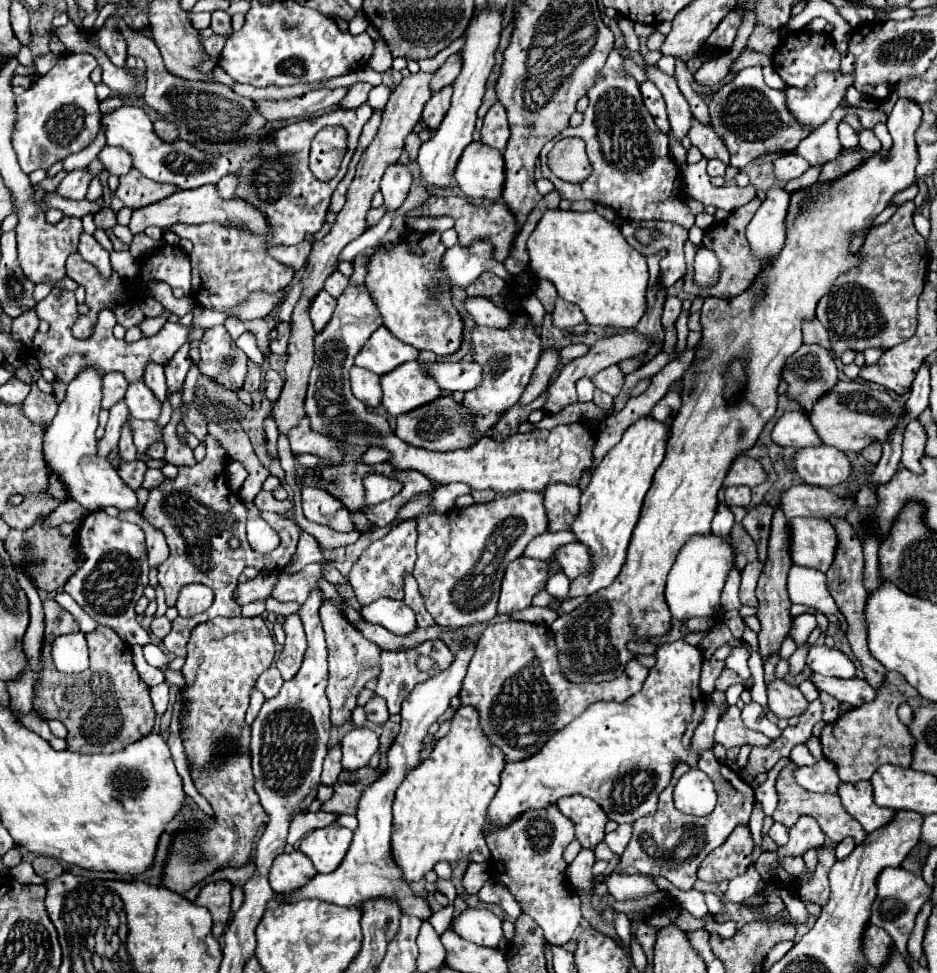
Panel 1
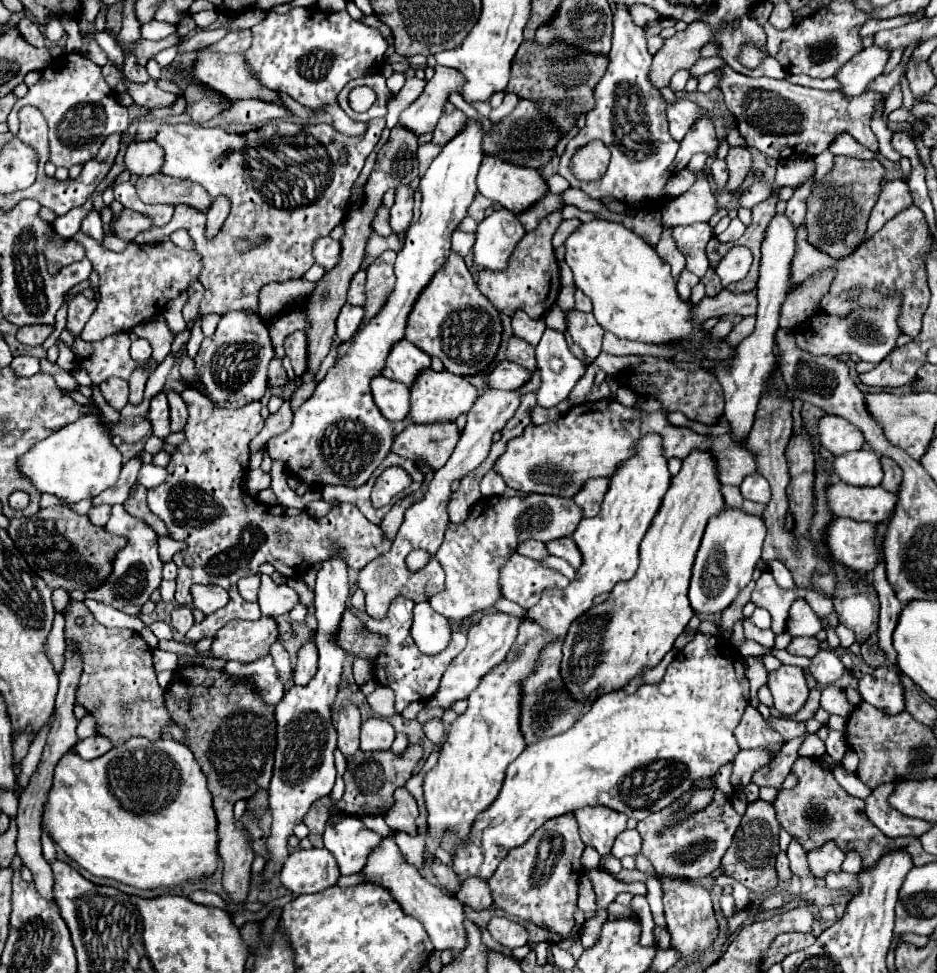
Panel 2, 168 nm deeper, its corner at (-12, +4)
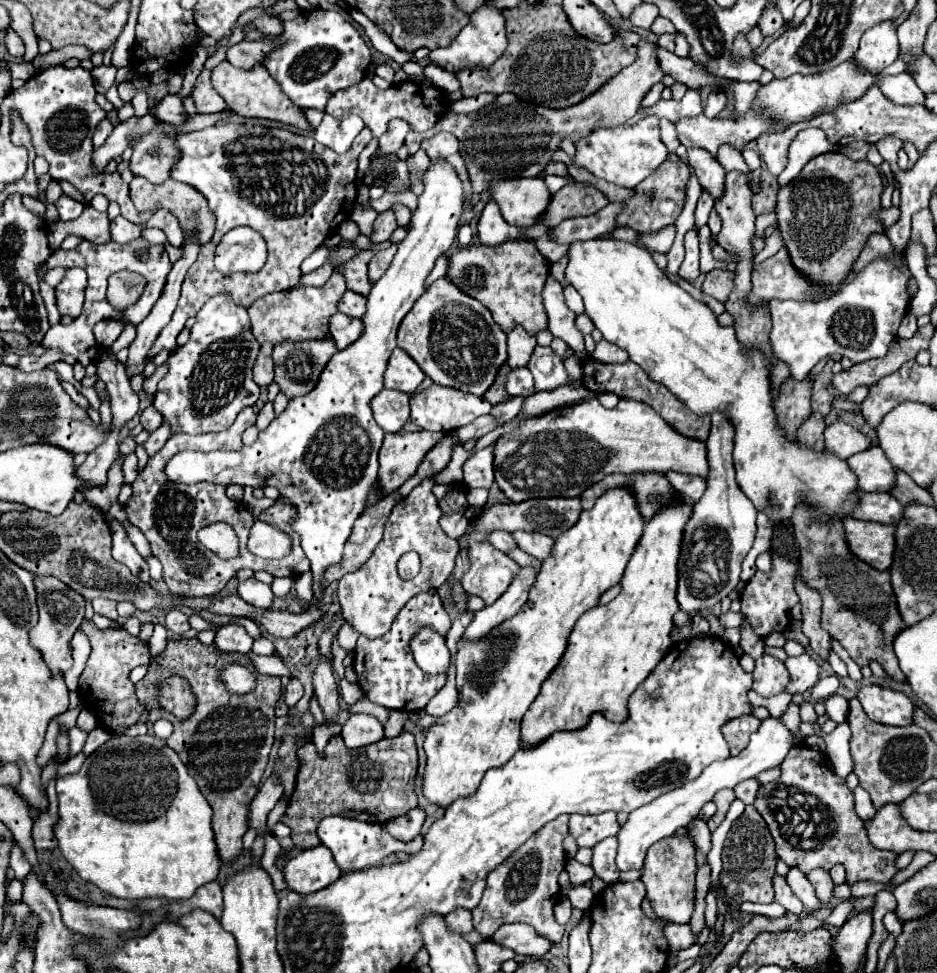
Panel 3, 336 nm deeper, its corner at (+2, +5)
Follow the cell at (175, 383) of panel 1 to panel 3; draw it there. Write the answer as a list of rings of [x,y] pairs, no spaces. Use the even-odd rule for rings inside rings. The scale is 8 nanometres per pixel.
[[[246,407],[238,415],[236,423],[226,431],[202,433],[202,435],[172,435],[170,441],[160,449],[160,453],[156,453],[148,461],[146,469],[132,483],[134,493],[124,507],[126,517],[132,525],[136,525],[146,535],[154,557],[158,557],[158,561],[162,563],[162,575],[164,575],[164,581],[166,581],[170,593],[186,595],[186,597],[216,595],[226,587],[226,583],[242,567],[250,567],[252,571],[270,571],[274,577],[298,577],[300,573],[308,571],[308,557],[304,557],[304,551],[300,549],[300,537],[296,537],[296,533],[292,531],[292,517],[296,517],[296,509],[292,505],[286,505],[282,501],[274,501],[274,505],[268,507],[260,515],[262,521],[276,525],[280,531],[288,533],[292,539],[292,553],[288,557],[266,561],[266,559],[252,555],[246,547],[250,527],[254,525],[254,517],[250,515],[250,511],[240,501],[228,499],[222,485],[212,485],[212,483],[180,485],[180,483],[168,481],[168,477],[164,475],[164,465],[178,451],[184,451],[184,449],[186,451],[214,451],[214,449],[230,449],[232,451],[232,449],[240,449],[242,447],[240,437],[244,433],[244,429],[248,429],[254,423],[256,423],[256,413],[252,407]],[[216,521],[224,521],[224,523],[232,525],[232,529],[236,531],[236,535],[240,539],[240,547],[242,547],[240,557],[230,559],[230,561],[222,561],[222,559],[218,559],[218,555],[208,551],[204,545],[198,545],[196,533],[202,527],[216,523]]]

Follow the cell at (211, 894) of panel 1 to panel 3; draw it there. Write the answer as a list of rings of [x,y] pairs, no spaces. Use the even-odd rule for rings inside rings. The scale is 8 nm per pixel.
[[[170,639],[164,653],[150,657],[146,677],[136,683],[136,695],[148,707],[150,719],[168,719],[174,725],[174,733],[166,743],[178,753],[182,763],[188,767],[188,773],[196,779],[202,795],[214,809],[212,829],[216,833],[216,845],[224,863],[236,859],[242,851],[242,837],[248,831],[250,803],[258,791],[260,779],[268,765],[270,749],[274,745],[274,709],[282,695],[280,677],[260,675],[258,671],[254,671],[258,685],[252,693],[228,693],[218,679],[228,659],[240,659],[242,665],[252,665],[248,655],[218,651],[214,645],[202,645],[198,639]],[[172,675],[184,677],[196,693],[196,713],[186,721],[178,721],[156,701],[160,681],[164,683]]]

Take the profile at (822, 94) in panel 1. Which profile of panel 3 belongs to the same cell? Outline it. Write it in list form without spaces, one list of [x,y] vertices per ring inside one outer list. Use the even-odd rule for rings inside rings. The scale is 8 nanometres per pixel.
[[[882,21],[870,27],[862,39],[860,49],[854,55],[854,61],[872,73],[880,73],[888,65],[892,65],[900,55],[900,45],[896,37],[894,21]]]

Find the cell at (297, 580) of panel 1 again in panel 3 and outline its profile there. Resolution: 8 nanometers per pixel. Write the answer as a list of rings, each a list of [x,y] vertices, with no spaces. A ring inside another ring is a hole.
[[[246,579],[246,581],[240,581],[238,583],[238,595],[246,601],[246,603],[250,603],[250,605],[254,605],[254,607],[260,607],[260,609],[270,609],[270,605],[272,605],[272,589],[268,587],[268,585],[264,585],[264,583],[260,583],[258,579]]]

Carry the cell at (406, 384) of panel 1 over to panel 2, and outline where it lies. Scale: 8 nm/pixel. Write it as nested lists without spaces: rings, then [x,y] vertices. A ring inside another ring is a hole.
[[[432,368],[420,372],[410,386],[410,418],[414,422],[438,422],[438,420],[456,420],[460,414],[468,412],[478,398],[478,390],[462,376],[450,374],[446,370],[434,372]]]

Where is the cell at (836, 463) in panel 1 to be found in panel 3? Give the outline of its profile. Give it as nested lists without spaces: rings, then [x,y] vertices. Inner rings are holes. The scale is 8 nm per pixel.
[[[872,447],[850,457],[848,465],[858,475],[858,487],[866,493],[890,493],[896,487],[896,467],[880,447]]]

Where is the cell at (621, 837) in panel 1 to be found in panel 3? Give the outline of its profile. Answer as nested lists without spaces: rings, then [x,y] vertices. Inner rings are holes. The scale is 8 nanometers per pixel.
[[[608,837],[604,841],[600,841],[594,849],[592,849],[592,863],[590,867],[594,869],[594,873],[608,885],[618,881],[618,871],[614,865],[614,857],[616,857],[616,837]]]

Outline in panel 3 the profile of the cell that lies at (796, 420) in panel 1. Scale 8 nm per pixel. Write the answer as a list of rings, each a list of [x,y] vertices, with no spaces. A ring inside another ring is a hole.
[[[840,421],[828,425],[824,437],[826,437],[826,449],[836,453],[840,459],[848,459],[874,445],[874,441],[868,435]]]

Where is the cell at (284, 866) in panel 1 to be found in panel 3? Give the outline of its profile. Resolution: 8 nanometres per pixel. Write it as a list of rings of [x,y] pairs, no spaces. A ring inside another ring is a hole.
[[[318,845],[314,849],[306,849],[290,859],[282,867],[288,889],[308,895],[316,893],[330,883],[334,883],[342,871],[338,869],[336,861],[332,861],[332,853],[326,845]]]

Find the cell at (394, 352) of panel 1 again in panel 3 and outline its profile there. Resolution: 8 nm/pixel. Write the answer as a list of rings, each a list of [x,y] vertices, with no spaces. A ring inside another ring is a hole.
[[[396,347],[390,357],[388,369],[384,373],[384,385],[388,389],[396,389],[396,391],[412,395],[416,391],[416,387],[424,381],[424,377],[426,377],[424,371],[408,357],[408,353],[404,353],[404,349]]]

